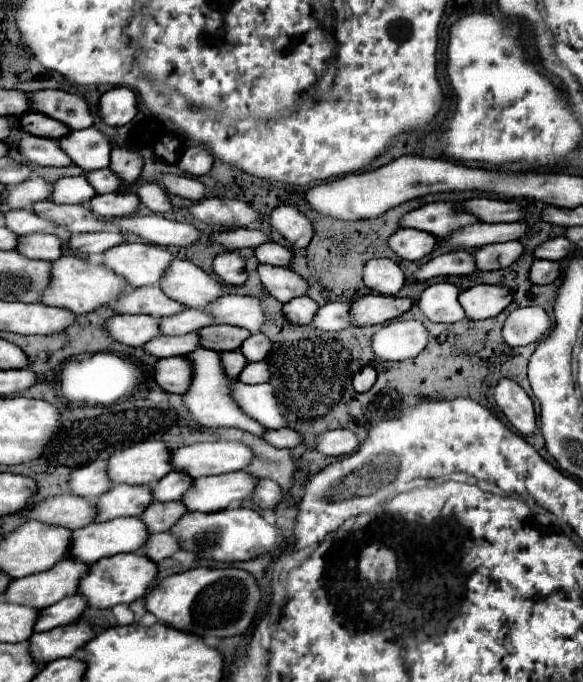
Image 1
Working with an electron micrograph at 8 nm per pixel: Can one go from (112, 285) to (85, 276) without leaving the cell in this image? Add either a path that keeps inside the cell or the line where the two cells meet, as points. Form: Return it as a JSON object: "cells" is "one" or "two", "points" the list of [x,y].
{"cells":"one","points":[[98,283]]}

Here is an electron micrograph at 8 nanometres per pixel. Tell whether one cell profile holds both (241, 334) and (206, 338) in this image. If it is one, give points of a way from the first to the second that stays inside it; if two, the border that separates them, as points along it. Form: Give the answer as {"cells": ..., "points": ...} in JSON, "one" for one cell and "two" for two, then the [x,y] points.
{"cells":"one","points":[[223,331]]}

